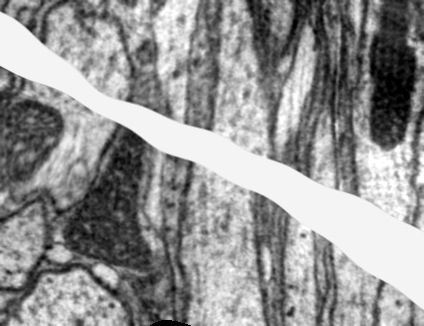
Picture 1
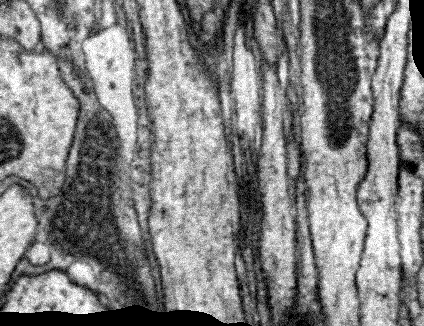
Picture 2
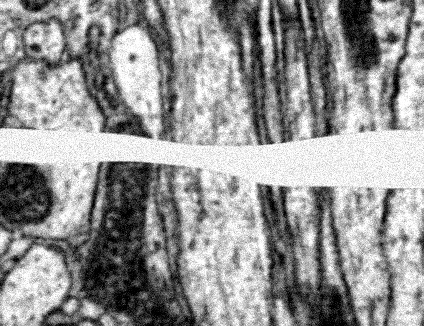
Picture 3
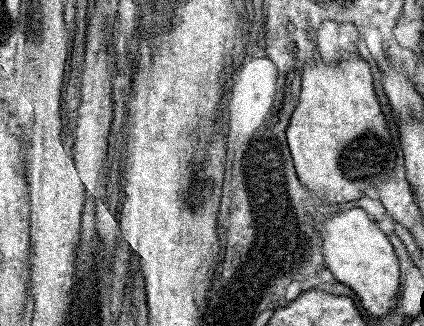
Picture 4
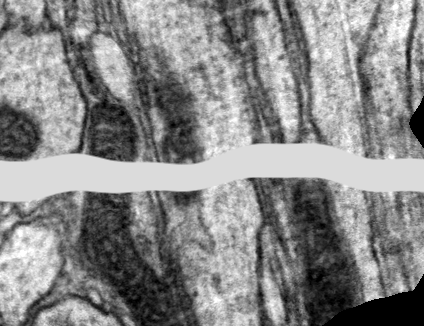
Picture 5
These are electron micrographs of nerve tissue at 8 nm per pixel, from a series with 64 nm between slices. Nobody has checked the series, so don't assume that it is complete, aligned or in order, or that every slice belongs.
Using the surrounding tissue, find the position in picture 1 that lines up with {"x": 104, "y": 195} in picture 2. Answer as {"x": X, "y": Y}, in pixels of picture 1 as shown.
{"x": 128, "y": 206}

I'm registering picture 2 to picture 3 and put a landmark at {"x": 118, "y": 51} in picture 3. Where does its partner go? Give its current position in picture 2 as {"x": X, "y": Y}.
{"x": 93, "y": 50}

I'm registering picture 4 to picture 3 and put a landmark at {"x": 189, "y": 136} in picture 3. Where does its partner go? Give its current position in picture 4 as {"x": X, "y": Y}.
{"x": 201, "y": 154}

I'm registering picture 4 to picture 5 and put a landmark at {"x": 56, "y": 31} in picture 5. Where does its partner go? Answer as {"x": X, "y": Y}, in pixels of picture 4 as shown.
{"x": 308, "y": 60}

